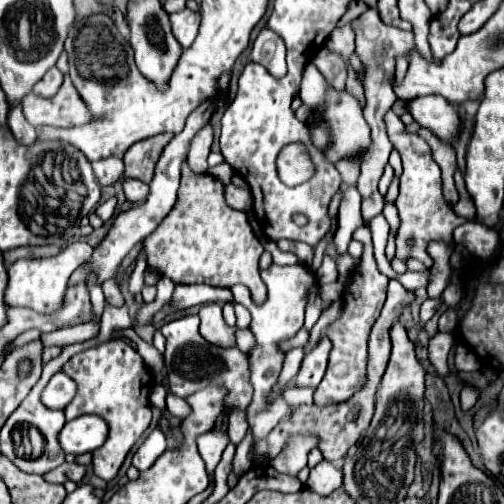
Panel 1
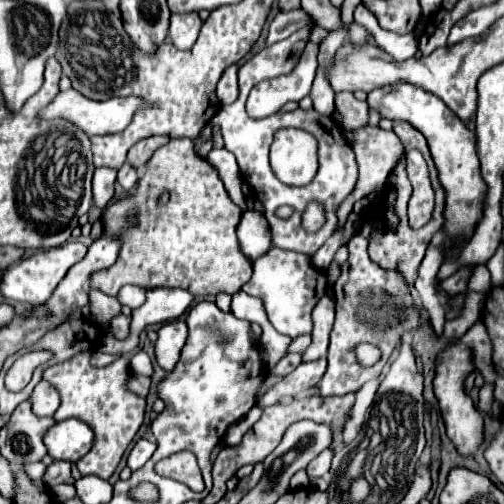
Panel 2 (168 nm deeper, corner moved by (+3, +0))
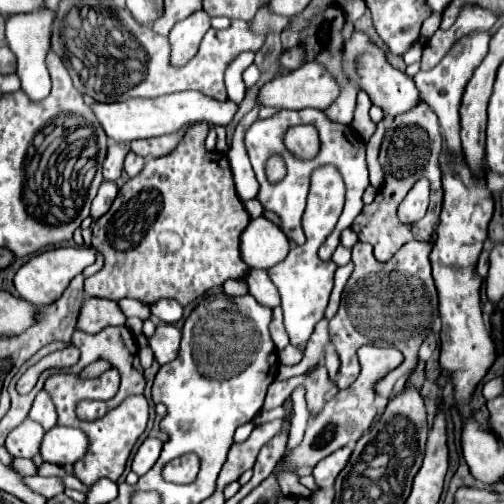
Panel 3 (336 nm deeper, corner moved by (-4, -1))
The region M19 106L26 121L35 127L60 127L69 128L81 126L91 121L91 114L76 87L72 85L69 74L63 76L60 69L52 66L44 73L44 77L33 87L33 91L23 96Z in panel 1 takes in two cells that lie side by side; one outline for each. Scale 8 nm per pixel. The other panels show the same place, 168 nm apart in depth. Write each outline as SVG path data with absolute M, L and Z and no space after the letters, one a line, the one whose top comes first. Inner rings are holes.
M55 65L44 73L39 82L36 82L33 91L44 97L52 97L58 93L61 84L63 84L63 74Z
M69 74L63 76L57 94L44 97L30 91L19 101L19 106L26 121L35 127L69 128L91 121L91 114L72 85Z

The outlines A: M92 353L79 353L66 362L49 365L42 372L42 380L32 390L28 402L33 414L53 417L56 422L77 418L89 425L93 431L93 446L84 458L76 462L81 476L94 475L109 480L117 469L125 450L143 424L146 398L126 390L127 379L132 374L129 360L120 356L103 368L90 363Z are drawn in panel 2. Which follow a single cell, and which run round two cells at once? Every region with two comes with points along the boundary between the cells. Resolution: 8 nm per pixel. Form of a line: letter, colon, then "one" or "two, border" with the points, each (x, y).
A: two, border (42, 379), (48, 381), (59, 395), (59, 404), (53, 416)

